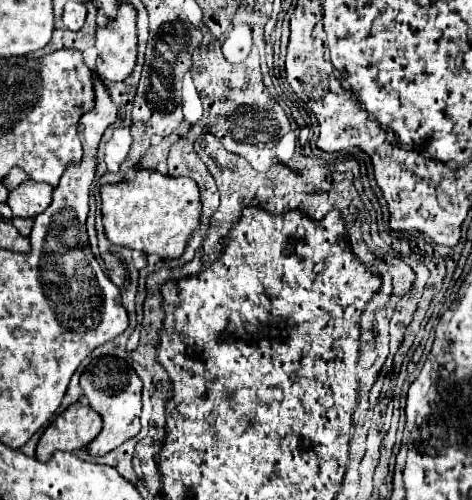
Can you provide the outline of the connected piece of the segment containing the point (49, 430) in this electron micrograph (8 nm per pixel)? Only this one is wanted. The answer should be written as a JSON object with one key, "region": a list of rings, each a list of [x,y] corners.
{"region":[[[78,401],[70,405],[64,413],[60,413],[46,427],[36,447],[36,459],[44,463],[58,449],[64,451],[84,449],[100,431],[102,431],[100,415],[92,411],[92,407],[88,407],[84,401]]]}

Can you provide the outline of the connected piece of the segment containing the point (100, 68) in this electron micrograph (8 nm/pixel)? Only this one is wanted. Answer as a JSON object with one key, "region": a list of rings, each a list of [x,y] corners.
{"region":[[[120,3],[118,5],[118,15],[114,21],[108,21],[110,31],[96,31],[96,49],[98,49],[98,59],[96,59],[96,73],[106,81],[106,83],[118,83],[124,81],[134,65],[136,65],[136,11],[130,3]]]}

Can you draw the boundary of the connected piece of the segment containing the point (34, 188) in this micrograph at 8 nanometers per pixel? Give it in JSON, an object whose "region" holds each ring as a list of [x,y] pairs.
{"region":[[[26,179],[14,191],[10,191],[6,203],[10,205],[14,217],[36,217],[40,211],[44,211],[44,207],[50,205],[50,199],[52,185]]]}

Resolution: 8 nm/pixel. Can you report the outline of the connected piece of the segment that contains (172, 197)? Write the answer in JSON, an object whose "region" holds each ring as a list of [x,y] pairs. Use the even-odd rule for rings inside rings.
{"region":[[[138,169],[138,173],[128,181],[102,185],[100,197],[106,237],[116,245],[146,255],[158,255],[160,259],[178,259],[200,225],[200,191],[196,181],[190,177],[168,177],[158,171]]]}

